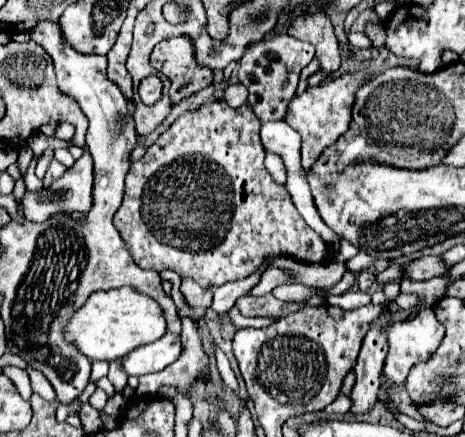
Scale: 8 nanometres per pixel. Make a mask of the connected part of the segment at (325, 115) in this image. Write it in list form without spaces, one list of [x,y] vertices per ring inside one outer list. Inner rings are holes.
[[[359,70],[359,72],[347,72],[339,78],[327,78],[319,86],[309,86],[301,96],[295,96],[289,106],[289,114],[285,116],[285,122],[295,128],[301,134],[303,146],[301,146],[301,164],[305,170],[309,170],[315,160],[321,156],[321,152],[335,144],[341,134],[345,134],[353,120],[353,104],[355,104],[355,92],[375,76],[371,70]]]

